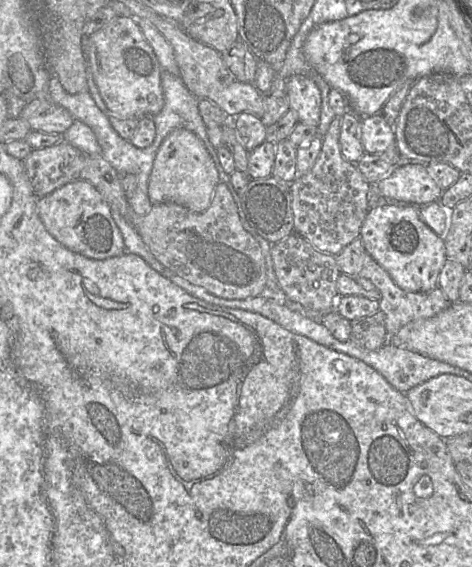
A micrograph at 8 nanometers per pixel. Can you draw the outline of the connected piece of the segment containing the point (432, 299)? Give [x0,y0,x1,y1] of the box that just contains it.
[359,254,451,344]

